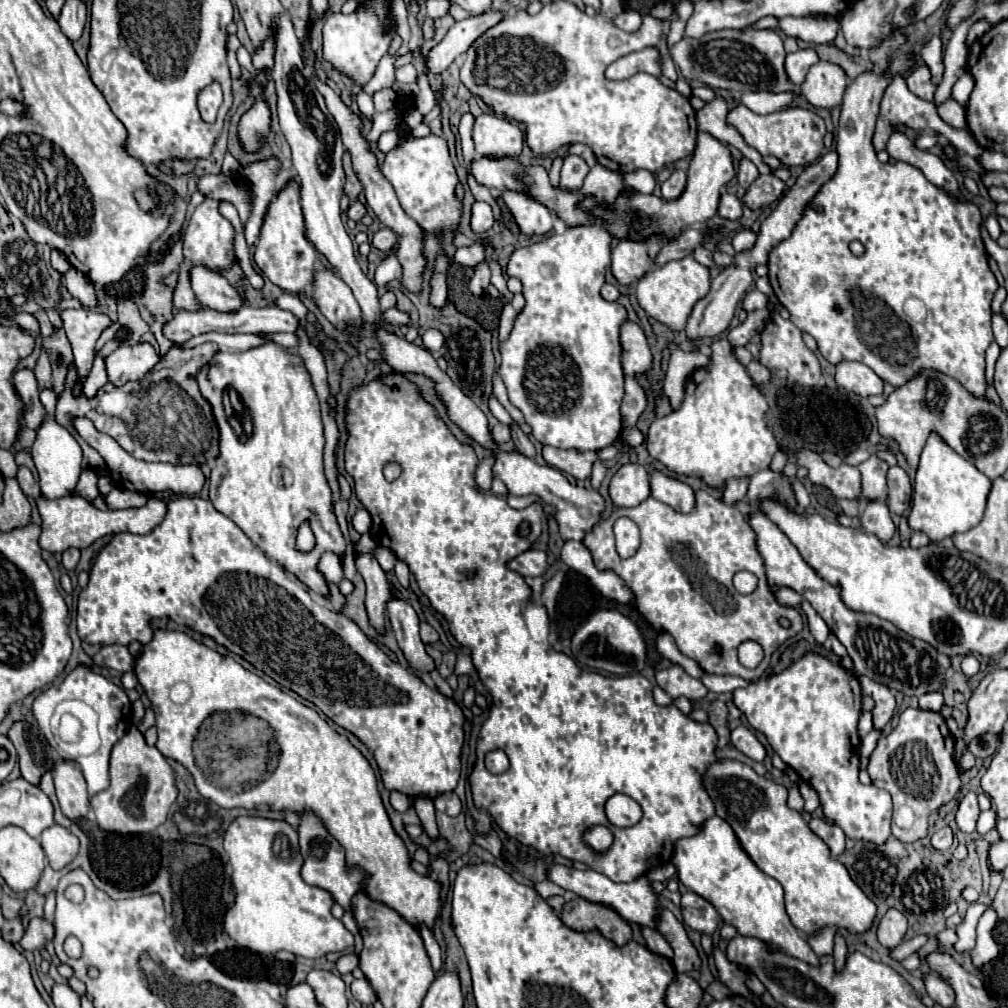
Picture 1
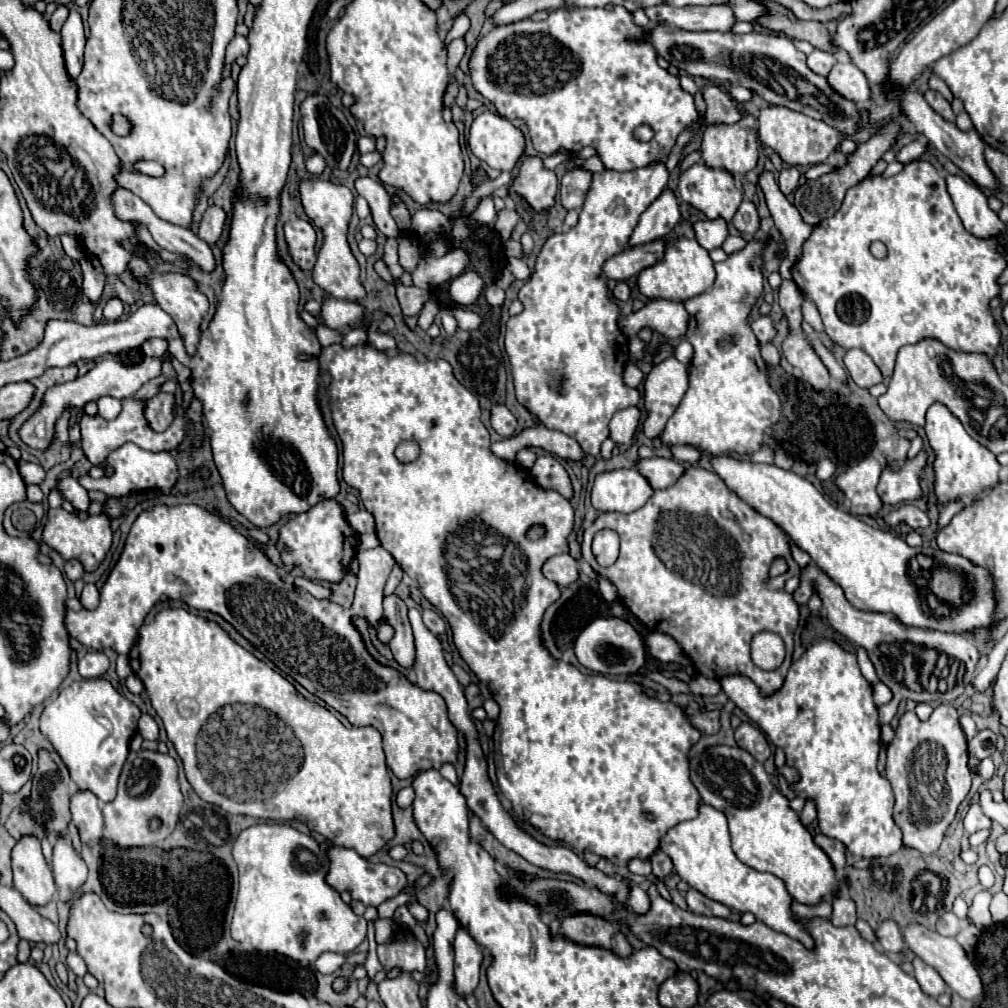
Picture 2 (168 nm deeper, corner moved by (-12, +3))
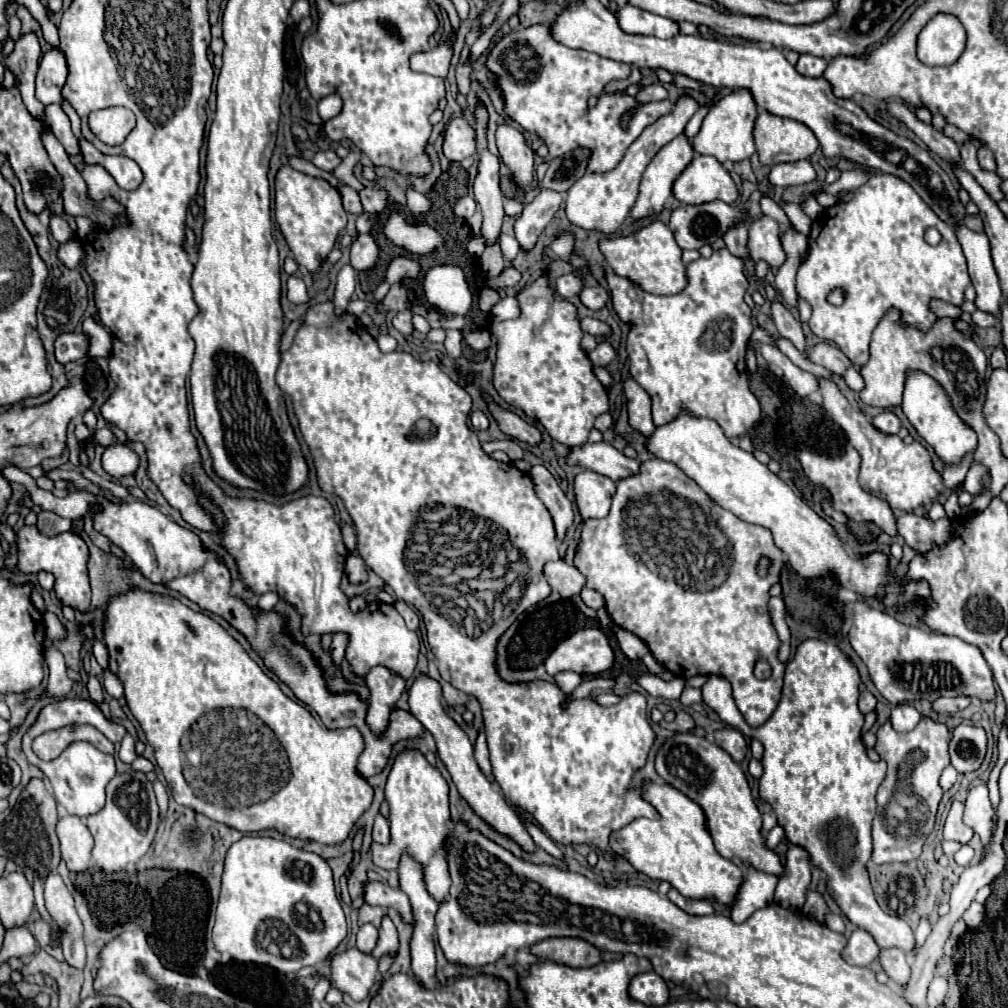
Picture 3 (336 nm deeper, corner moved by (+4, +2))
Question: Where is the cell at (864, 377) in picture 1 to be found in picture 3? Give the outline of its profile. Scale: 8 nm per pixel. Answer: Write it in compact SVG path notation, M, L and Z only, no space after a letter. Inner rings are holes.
M816 343L814 347L808 347L806 357L812 363L818 363L818 365L834 371L836 375L842 375L852 365L850 359L838 347L828 345L828 343Z

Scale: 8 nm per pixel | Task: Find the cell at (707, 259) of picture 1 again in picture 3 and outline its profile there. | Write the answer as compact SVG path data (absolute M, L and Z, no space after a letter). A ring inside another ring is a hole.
M724 201L702 205L680 205L672 211L668 227L672 229L680 249L700 249L724 237L736 223L746 221L748 211L736 209Z

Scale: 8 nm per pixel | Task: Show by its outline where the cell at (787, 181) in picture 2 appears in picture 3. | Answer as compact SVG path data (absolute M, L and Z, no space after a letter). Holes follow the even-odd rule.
M808 159L794 163L778 163L770 171L770 183L774 187L790 187L790 185L806 185L816 179L816 171Z

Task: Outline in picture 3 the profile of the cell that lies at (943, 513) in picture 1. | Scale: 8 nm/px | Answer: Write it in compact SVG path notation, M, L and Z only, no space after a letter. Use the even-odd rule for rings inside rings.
M906 371L904 393L902 393L902 411L910 419L910 423L916 427L916 431L934 447L936 455L946 465L958 463L966 453L974 451L978 445L974 429L958 417L944 387L930 375L926 375L924 371Z

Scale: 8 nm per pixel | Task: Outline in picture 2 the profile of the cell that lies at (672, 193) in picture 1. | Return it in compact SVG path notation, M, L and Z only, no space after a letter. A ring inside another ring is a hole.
M704 162L680 174L678 196L696 210L702 210L710 220L722 218L728 226L744 198L730 172L708 168Z

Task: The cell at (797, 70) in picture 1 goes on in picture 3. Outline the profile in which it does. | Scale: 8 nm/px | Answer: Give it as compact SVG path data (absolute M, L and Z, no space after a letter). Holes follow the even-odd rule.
M800 55L796 63L796 71L806 77L822 77L826 67L828 67L828 61L822 57L814 57L814 55Z

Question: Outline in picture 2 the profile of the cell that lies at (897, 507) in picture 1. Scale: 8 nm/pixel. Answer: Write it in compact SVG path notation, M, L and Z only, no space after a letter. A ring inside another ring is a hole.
M902 504L898 510L894 510L892 514L888 514L886 518L886 524L890 526L896 526L898 522L904 522L908 524L910 528L926 528L930 524L926 512L922 512L918 506L914 504Z

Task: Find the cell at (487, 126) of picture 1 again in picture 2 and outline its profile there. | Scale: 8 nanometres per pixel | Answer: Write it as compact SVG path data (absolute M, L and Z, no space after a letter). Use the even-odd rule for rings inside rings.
M490 110L474 118L468 144L480 160L496 170L512 170L522 160L526 148L522 130Z

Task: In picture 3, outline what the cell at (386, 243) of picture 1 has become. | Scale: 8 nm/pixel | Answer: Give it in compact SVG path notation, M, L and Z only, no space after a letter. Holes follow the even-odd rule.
M396 257L386 271L386 283L394 285L400 283L402 279L416 279L420 275L420 263L414 259L406 257Z

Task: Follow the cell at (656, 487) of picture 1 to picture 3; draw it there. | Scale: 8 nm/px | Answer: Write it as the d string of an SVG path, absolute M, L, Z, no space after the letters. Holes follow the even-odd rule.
M584 443L578 447L570 447L566 455L568 465L580 465L584 469L596 471L600 475L618 481L620 477L628 477L636 473L638 461L628 459L620 451L616 451L610 443Z

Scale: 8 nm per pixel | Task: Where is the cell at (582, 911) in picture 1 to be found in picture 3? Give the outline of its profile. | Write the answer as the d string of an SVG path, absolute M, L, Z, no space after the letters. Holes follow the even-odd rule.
M552 937L544 939L530 947L530 953L568 967L592 967L598 965L600 951L584 939L568 939L568 937Z

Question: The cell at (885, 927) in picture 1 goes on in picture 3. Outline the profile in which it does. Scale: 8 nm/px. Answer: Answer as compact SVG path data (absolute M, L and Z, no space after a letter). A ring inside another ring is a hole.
M854 929L848 939L848 945L842 951L842 957L850 965L866 967L878 957L878 951L880 947L876 945L876 941L872 941L870 933L864 933L864 929Z

